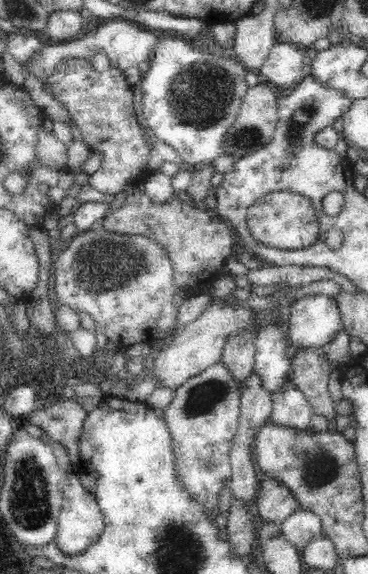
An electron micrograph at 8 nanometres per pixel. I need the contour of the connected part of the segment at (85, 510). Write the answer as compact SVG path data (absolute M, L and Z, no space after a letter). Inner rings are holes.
M71 469L63 474L61 489L63 490L63 504L59 515L56 537L53 540L65 556L76 556L86 552L88 546L94 544L103 534L105 519L102 515L94 492L87 491L80 483L78 470Z

